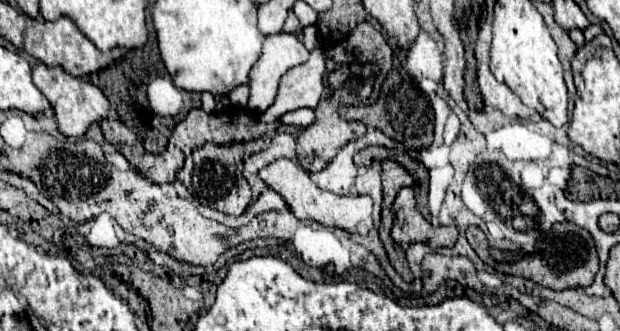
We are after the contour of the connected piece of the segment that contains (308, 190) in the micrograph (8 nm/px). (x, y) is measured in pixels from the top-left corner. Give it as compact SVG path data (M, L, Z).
M277 158L269 166L261 168L259 178L267 186L271 186L277 194L283 196L283 200L287 202L287 206L293 210L293 214L299 220L315 220L323 226L341 228L345 232L357 232L361 236L365 236L373 228L373 218L371 218L373 200L371 200L371 196L337 196L327 190L321 190L319 186L315 186L311 182L309 174L301 166L291 162L289 158Z

